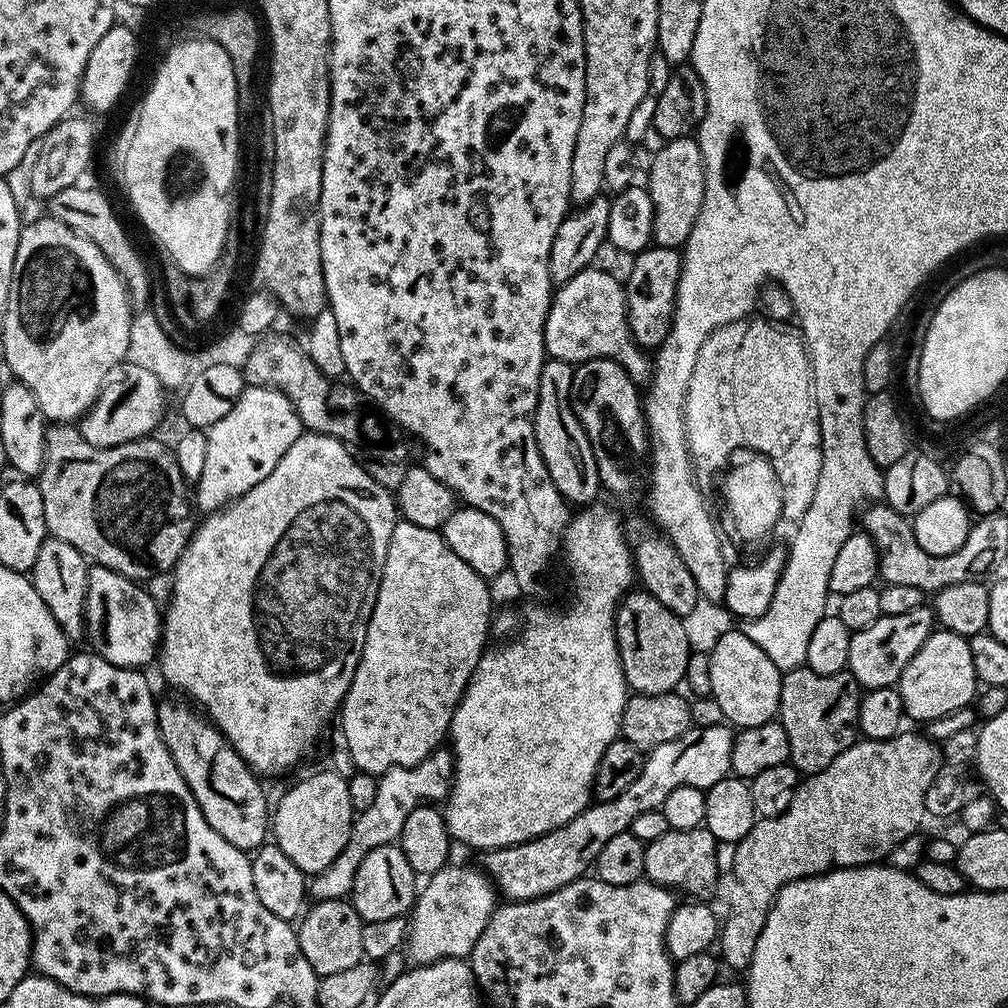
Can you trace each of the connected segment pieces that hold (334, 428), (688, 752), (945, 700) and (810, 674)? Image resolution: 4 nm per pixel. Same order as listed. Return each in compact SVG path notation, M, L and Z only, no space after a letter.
M265 335L255 345L249 360L242 367L245 385L254 388L277 388L294 406L301 425L309 432L332 436L349 446L361 443L360 445L364 446L379 446L391 450L405 443L406 433L399 424L376 410L371 410L372 412L360 417L360 404L356 400L350 401L348 408L335 412L331 400L333 385L329 378L319 372L299 343L296 345L288 336L272 335Z
M727 723L705 728L689 727L688 731L677 740L662 742L657 748L651 749L644 757L642 774L638 774L638 778L634 778L634 782L630 782L630 786L626 790L622 790L622 794L618 794L618 798L589 804L586 811L575 816L570 822L566 822L566 826L547 832L536 840L527 840L525 844L515 844L509 848L487 849L481 855L484 857L478 861L479 867L484 875L492 881L497 893L508 902L537 900L546 894L554 894L554 890L562 890L562 886L581 879L587 873L584 871L587 868L589 871L595 865L602 846L606 846L606 842L610 842L610 838L615 838L617 834L629 831L634 818L638 818L638 814L646 814L646 810L655 808L663 809L666 794L670 794L670 790L678 790L678 786L694 786L707 790L729 775L732 771L733 739L733 729Z
M943 630L933 631L928 641L910 658L898 681L904 714L909 721L937 720L959 708L967 708L977 699L978 681L972 651L963 636Z
M801 666L783 673L778 723L786 730L786 738L790 742L788 759L797 772L822 772L834 762L834 758L838 758L838 754L857 743L861 695L860 683L847 671L827 676Z

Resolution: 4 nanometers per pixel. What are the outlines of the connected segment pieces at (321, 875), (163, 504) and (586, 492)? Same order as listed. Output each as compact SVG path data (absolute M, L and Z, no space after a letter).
M441 746L432 755L426 757L421 764L412 768L391 768L377 779L378 794L370 810L359 813L353 819L352 833L342 850L342 854L324 872L317 872L311 877L310 892L316 900L339 900L347 897L352 890L354 874L358 874L358 866L370 850L383 844L390 844L400 839L402 826L406 826L406 818L422 802L444 802L450 795L454 779L454 761L451 751Z
M52 422L44 429L44 465L38 483L47 533L74 546L91 563L137 582L162 572L171 573L194 530L193 523L187 522L193 512L190 490L178 470L176 455L156 439L131 440L112 448L100 448L90 446L79 427Z
M545 359L540 379L538 406L536 407L536 441L538 442L538 450L546 462L546 470L554 482L554 486L558 486L558 490L564 495L564 499L572 506L588 506L599 497L596 495L602 492L602 485L594 458L594 450L590 446L590 438L572 408L573 371L573 365L566 363L565 360Z

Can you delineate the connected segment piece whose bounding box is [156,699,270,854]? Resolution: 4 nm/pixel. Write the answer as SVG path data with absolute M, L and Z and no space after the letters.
M161 699L156 705L156 725L206 822L210 822L230 846L251 854L270 836L270 800L268 804L264 797L261 777L248 767L207 715L188 704Z

